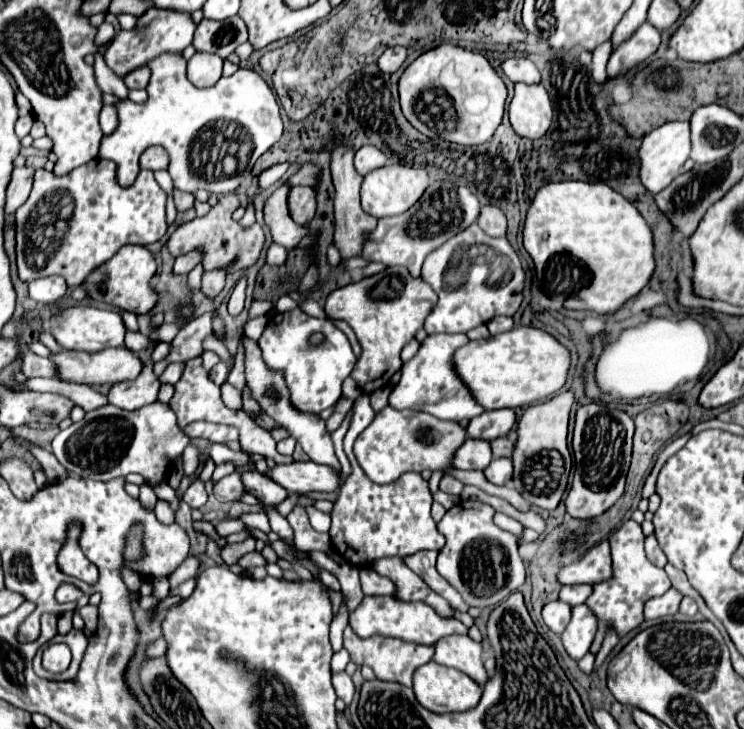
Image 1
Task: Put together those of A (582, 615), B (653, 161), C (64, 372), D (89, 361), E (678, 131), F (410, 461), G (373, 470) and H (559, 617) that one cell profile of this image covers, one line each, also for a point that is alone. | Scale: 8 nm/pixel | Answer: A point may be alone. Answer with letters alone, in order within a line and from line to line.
A
B E
C D
F G
H

